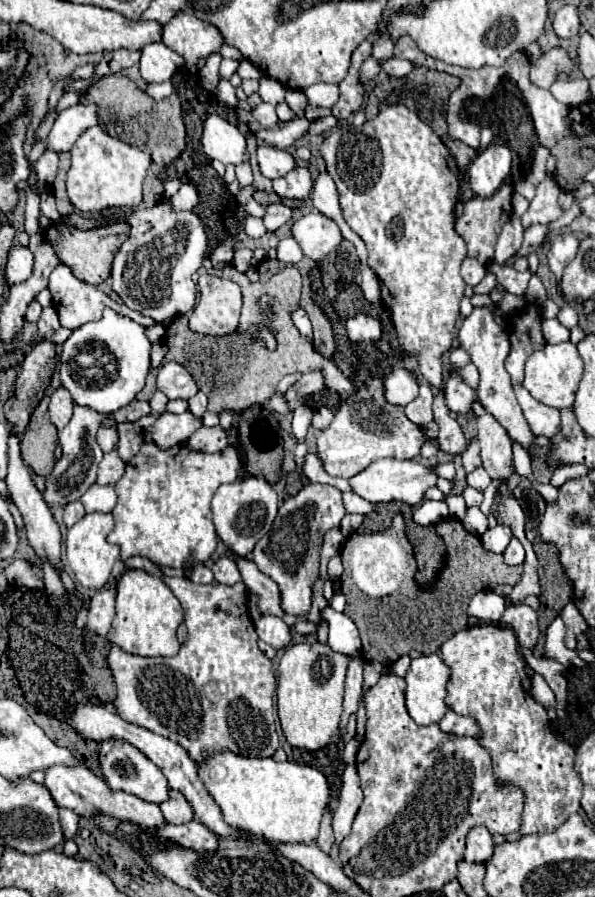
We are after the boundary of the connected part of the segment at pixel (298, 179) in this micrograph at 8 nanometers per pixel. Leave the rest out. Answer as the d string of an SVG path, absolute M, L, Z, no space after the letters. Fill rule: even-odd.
M296 166L286 176L274 180L274 192L280 198L298 198L298 200L302 200L302 198L310 196L312 182L314 182L312 174L306 168Z

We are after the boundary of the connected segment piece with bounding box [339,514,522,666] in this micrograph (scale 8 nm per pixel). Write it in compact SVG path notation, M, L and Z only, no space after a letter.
M396 514L392 526L382 532L354 534L345 541L340 552L344 571L339 578L342 594L346 596L344 614L360 630L364 660L388 666L410 650L420 650L424 654L438 652L446 640L466 628L468 602L476 592L492 584L514 586L520 580L522 566L508 566L502 556L484 550L480 538L470 534L460 520L448 518L438 524L438 536L446 544L446 560L430 588L422 588L414 580L418 566L412 544L406 538L402 514Z

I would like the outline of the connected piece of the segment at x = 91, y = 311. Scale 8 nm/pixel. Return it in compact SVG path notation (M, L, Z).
M58 264L58 266L54 268L54 272L50 274L50 284L48 284L48 288L50 288L50 292L52 292L52 306L58 310L58 314L60 314L60 324L62 324L64 328L78 328L78 326L86 324L86 322L100 320L104 308L112 308L112 310L116 310L118 314L128 316L130 320L134 320L134 322L138 322L138 324L142 324L142 326L154 326L154 322L150 322L150 318L142 318L142 314L130 310L130 308L124 306L122 302L112 302L112 300L110 300L104 292L100 292L96 286L78 280L66 264Z

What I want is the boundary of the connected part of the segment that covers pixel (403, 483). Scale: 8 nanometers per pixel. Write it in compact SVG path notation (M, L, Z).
M396 458L378 460L370 464L362 474L356 474L354 478L350 478L352 490L372 504L406 502L408 506L418 506L424 500L424 492L430 486L436 486L436 482L438 482L436 466L424 466L416 460L396 460Z

